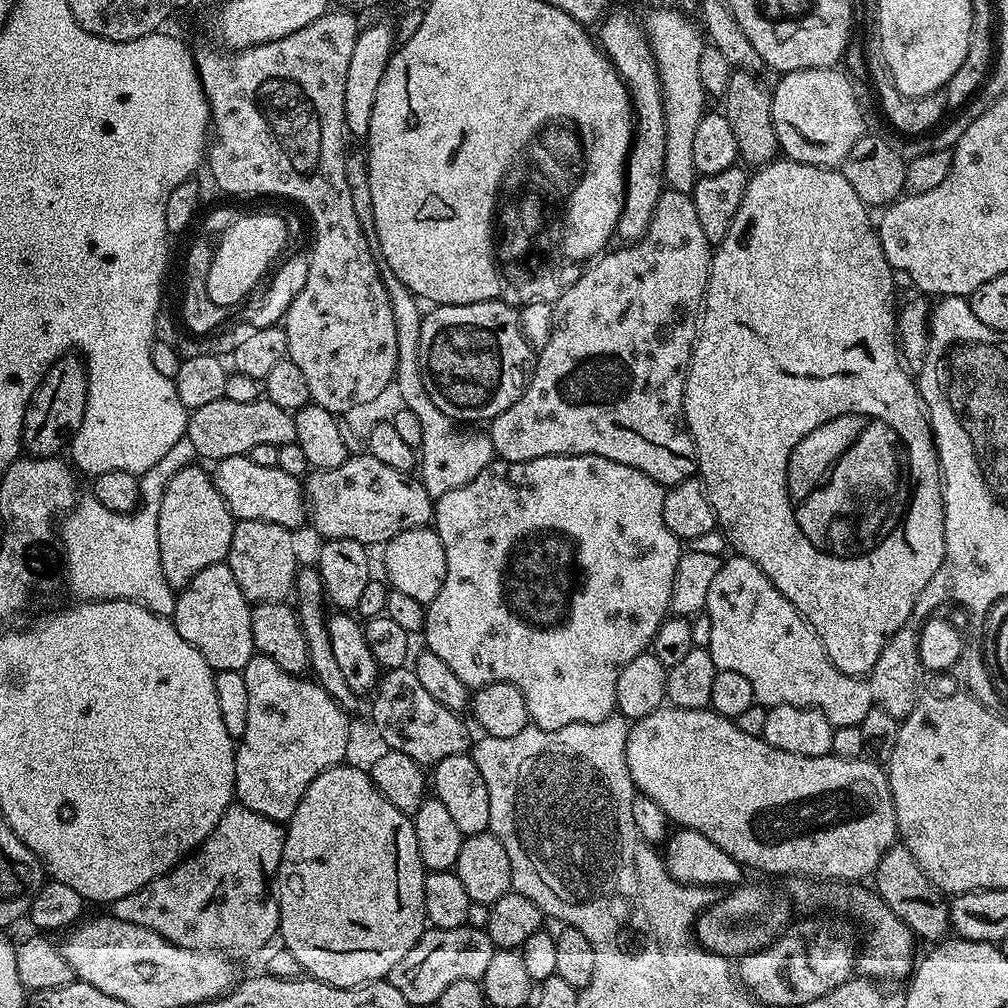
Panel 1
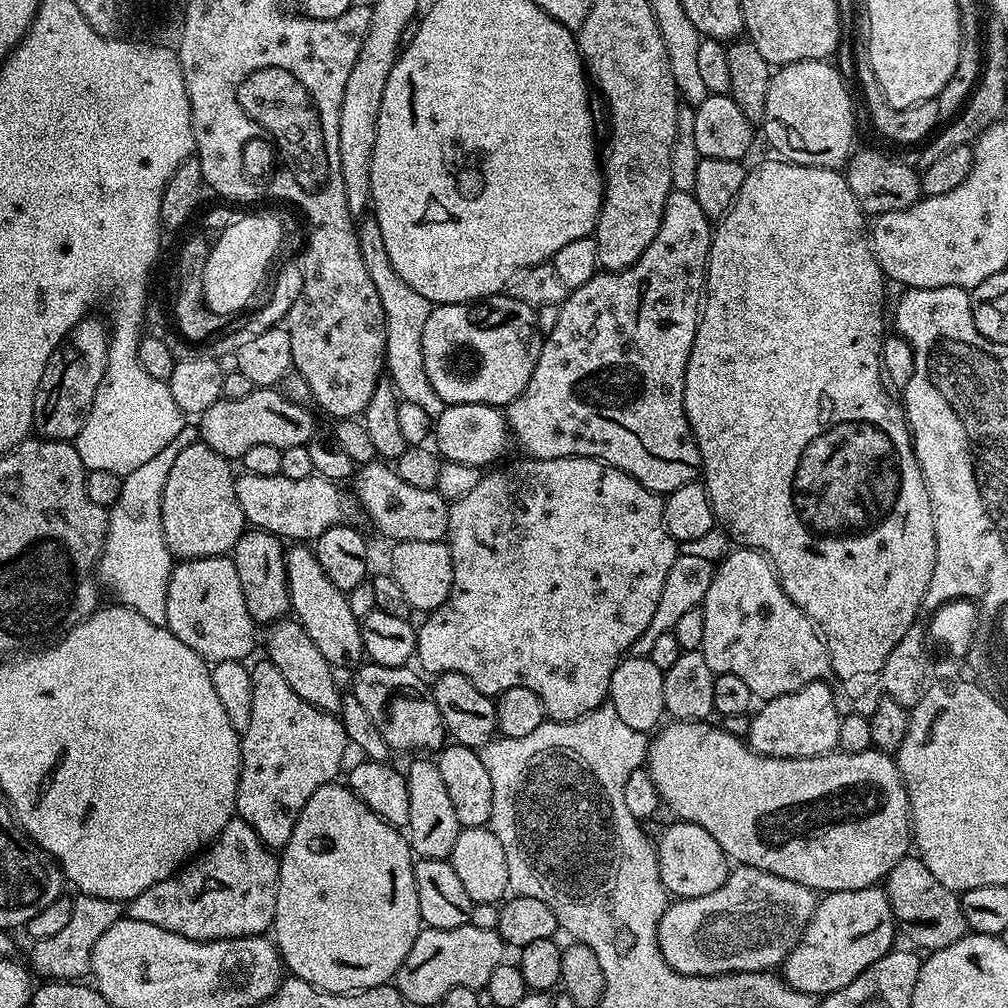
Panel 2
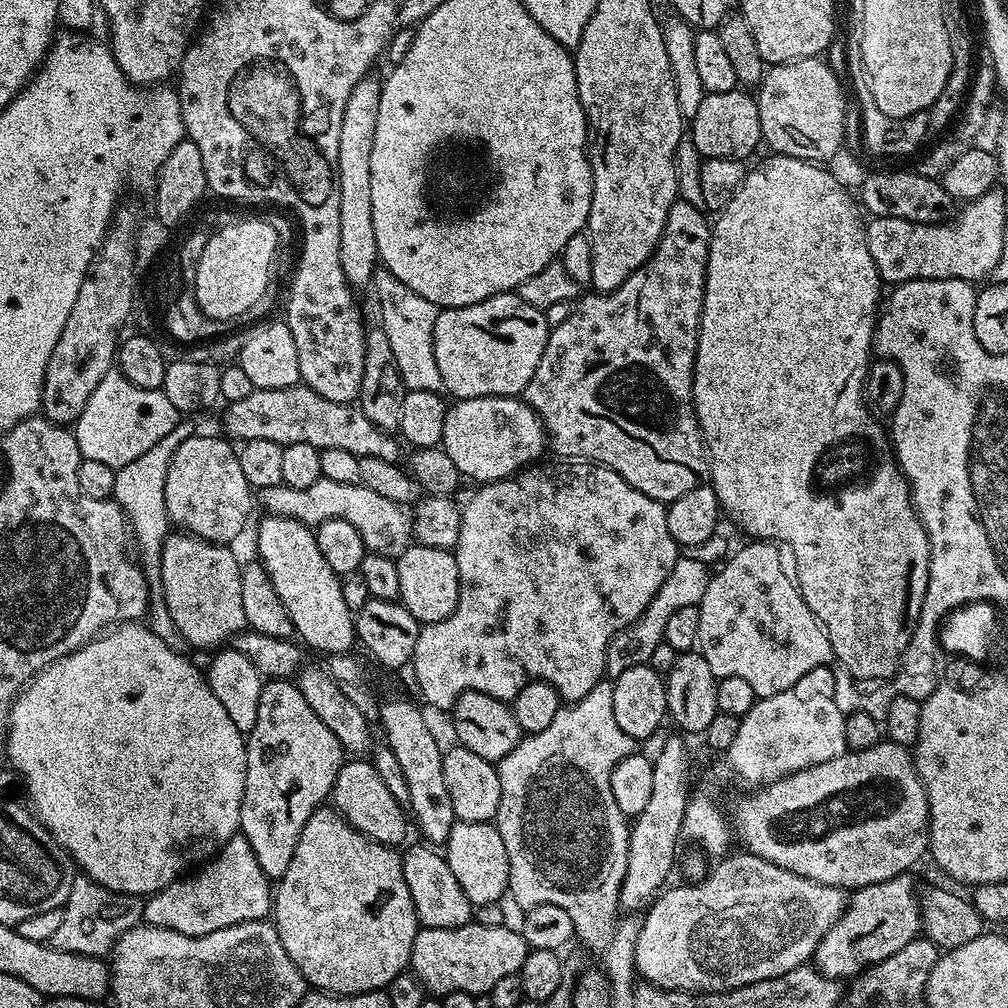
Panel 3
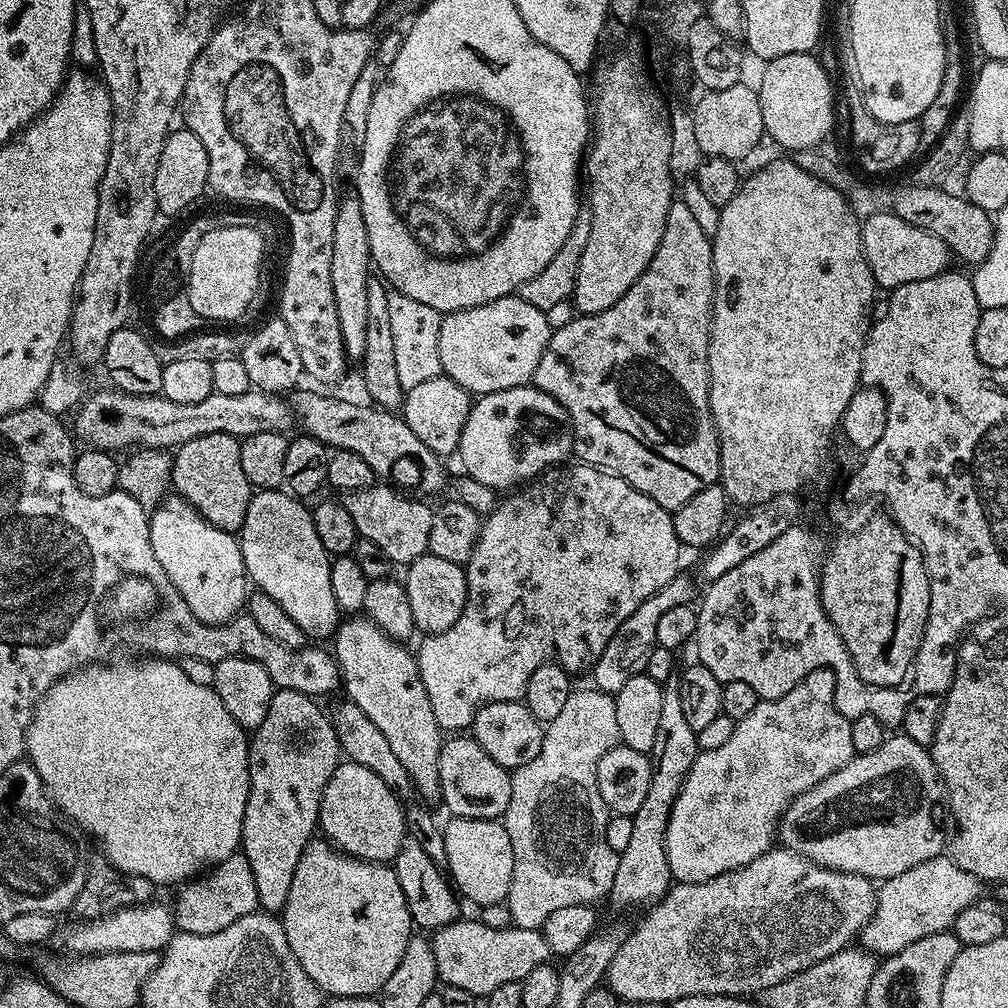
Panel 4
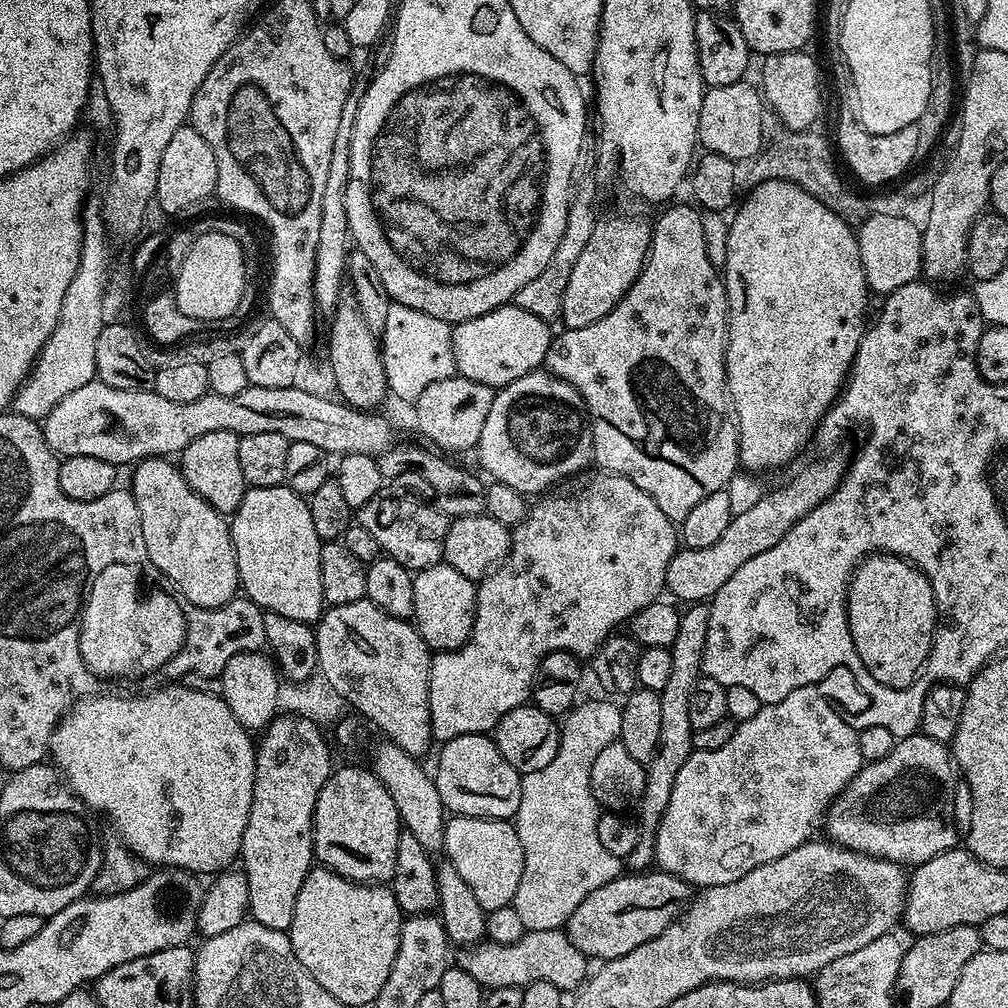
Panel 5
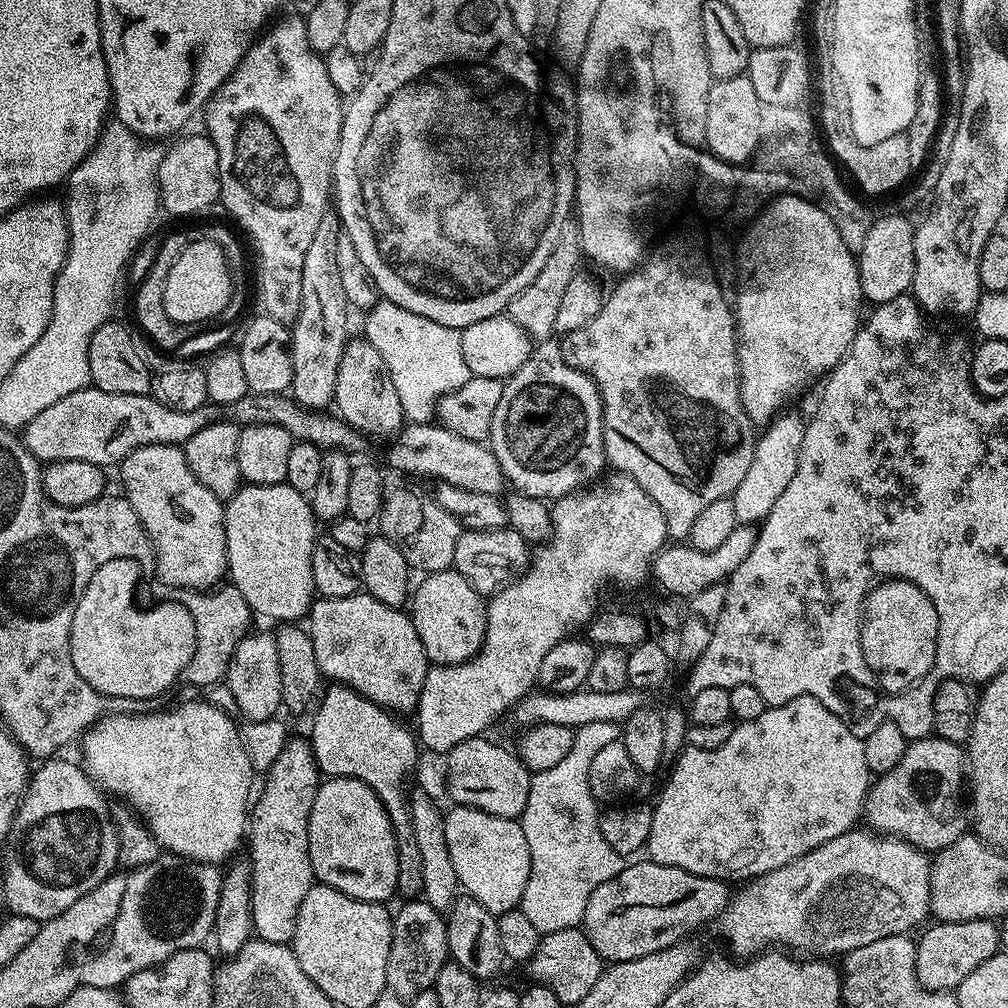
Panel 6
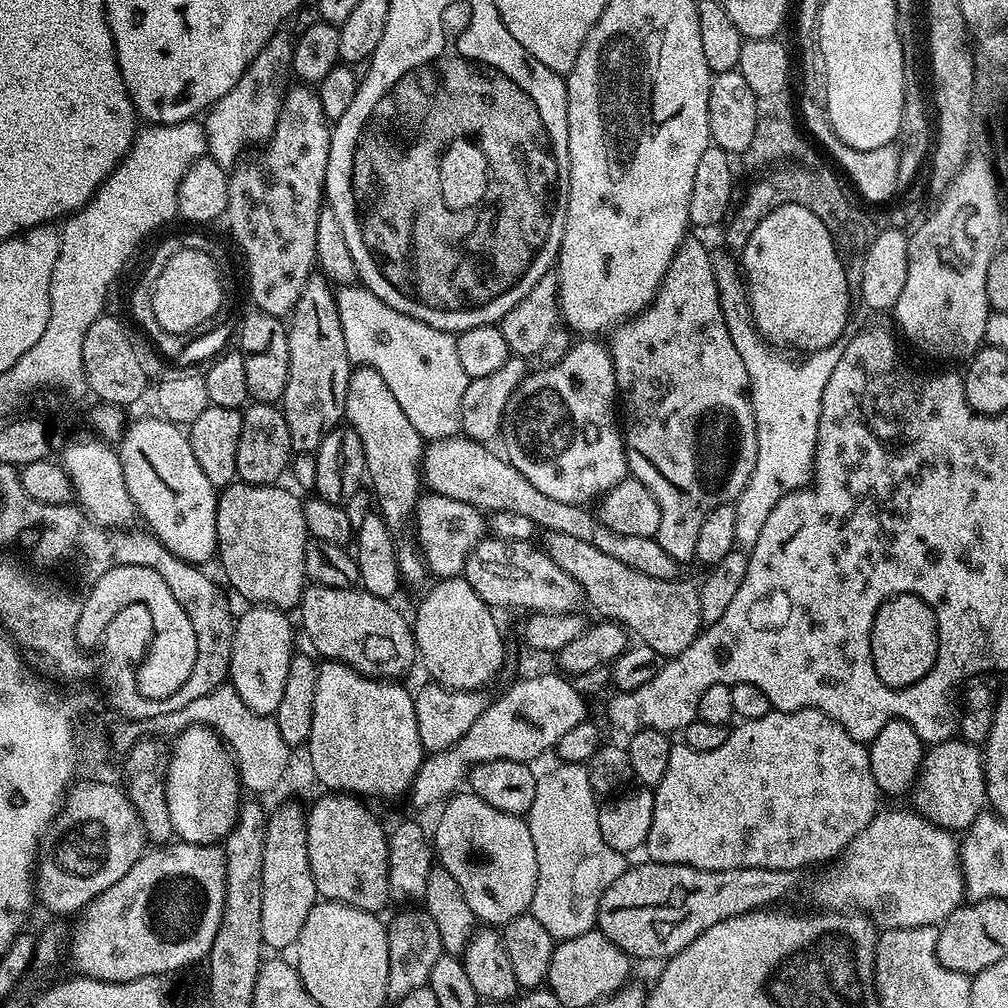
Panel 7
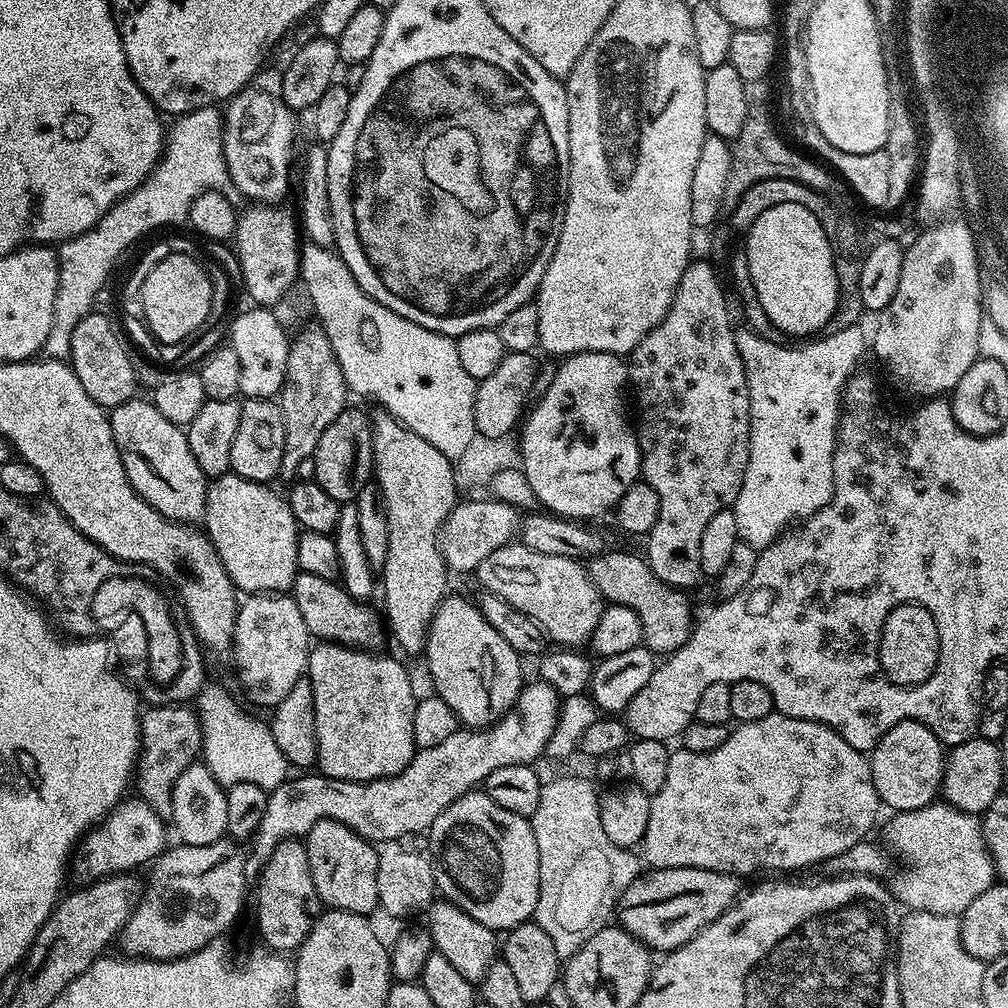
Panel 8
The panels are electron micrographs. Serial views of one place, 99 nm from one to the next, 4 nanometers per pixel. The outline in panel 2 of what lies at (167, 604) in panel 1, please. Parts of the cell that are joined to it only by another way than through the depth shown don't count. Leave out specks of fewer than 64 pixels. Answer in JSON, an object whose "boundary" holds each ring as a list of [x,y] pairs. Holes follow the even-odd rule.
{"boundary":[[[192,422],[185,423],[162,454],[150,458],[150,462],[123,477],[120,496],[108,514],[108,533],[98,565],[99,583],[107,591],[109,588],[123,607],[142,614],[146,622],[166,625],[166,590],[174,567],[174,557],[168,553],[162,534],[162,490],[166,490],[166,477],[178,454],[199,440],[199,427]]]}

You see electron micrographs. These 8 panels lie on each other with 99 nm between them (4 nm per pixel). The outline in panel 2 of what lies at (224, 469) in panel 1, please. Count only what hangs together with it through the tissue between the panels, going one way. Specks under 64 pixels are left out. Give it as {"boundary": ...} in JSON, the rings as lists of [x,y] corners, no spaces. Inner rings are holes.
{"boundary":[[[249,472],[236,476],[236,497],[245,521],[252,528],[260,528],[285,542],[314,542],[326,530],[339,524],[363,525],[366,517],[353,493],[340,488],[343,487],[337,481],[315,474],[301,479]]]}

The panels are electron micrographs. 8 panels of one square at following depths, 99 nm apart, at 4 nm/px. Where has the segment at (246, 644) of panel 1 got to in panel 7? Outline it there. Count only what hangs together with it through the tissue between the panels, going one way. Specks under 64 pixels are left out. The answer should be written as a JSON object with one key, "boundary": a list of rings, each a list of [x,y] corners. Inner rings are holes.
{"boundary":[[[151,414],[145,420],[136,420],[127,425],[118,441],[118,455],[122,466],[122,478],[126,478],[126,490],[134,502],[139,519],[145,520],[147,531],[157,536],[166,546],[168,556],[177,556],[188,564],[204,564],[217,555],[216,551],[216,502],[218,489],[202,474],[190,450],[187,431],[181,425],[172,424],[159,415]]]}

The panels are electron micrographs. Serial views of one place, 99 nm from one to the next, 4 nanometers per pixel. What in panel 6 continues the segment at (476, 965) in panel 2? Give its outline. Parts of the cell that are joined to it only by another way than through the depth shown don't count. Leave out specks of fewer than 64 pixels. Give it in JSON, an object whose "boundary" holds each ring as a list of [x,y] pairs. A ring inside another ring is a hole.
{"boundary":[[[580,926],[543,933],[538,950],[534,950],[531,960],[526,964],[526,969],[528,968],[529,974],[533,976],[531,979],[543,988],[554,990],[554,994],[558,994],[561,1005],[564,1006],[582,1002],[582,998],[590,994],[594,982],[598,982],[605,967],[605,961],[601,960],[598,950],[590,946],[590,938]]]}

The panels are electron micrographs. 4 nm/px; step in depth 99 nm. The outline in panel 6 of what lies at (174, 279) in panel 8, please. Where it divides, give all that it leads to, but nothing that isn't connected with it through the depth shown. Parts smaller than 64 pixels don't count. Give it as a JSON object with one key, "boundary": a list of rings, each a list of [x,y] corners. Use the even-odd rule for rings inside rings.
{"boundary":[[[196,238],[196,241],[185,243],[184,249],[178,254],[178,262],[167,275],[165,288],[165,310],[170,319],[176,323],[207,325],[207,320],[223,317],[224,308],[230,302],[232,294],[231,274],[227,268],[227,255],[214,240]]]}

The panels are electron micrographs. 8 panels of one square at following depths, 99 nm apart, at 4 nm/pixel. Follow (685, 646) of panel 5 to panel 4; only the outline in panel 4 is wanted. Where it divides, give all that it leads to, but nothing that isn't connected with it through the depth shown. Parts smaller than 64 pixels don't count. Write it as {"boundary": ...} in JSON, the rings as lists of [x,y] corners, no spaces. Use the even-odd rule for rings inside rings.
{"boundary":[[[669,682],[664,685],[662,715],[658,718],[658,735],[654,737],[654,746],[650,753],[650,790],[641,808],[631,816],[634,827],[630,843],[626,845],[626,850],[618,854],[620,861],[618,870],[614,873],[614,886],[610,893],[610,900],[618,907],[643,909],[661,900],[672,887],[672,871],[666,858],[666,830],[670,822],[670,810],[674,810],[674,802],[682,790],[682,782],[686,774],[690,774],[690,766],[694,766],[696,755],[700,751],[696,744],[696,731],[690,726],[690,722],[686,722],[686,714],[682,711],[680,685]]]}

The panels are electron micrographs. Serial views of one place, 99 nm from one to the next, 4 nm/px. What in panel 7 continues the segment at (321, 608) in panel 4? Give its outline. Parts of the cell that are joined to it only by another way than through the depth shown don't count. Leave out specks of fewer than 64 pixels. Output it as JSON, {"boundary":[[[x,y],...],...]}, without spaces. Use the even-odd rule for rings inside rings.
{"boundary":[[[237,482],[223,489],[216,502],[216,551],[229,589],[232,587],[244,600],[252,600],[248,602],[253,605],[292,610],[299,605],[306,587],[304,555],[310,537],[301,497],[280,487]]]}

